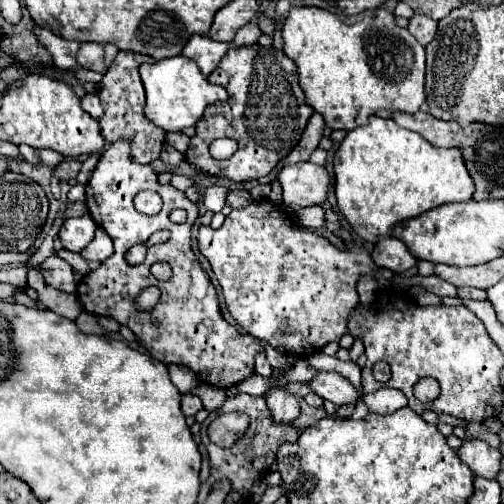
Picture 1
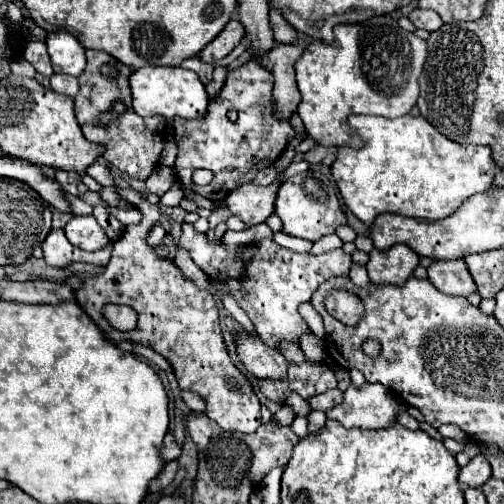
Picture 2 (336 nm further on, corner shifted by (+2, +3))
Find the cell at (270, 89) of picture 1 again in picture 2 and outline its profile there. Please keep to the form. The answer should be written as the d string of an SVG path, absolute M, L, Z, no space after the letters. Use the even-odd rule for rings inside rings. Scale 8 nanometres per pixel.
M254 57L238 69L228 71L226 83L222 91L210 101L208 115L188 121L174 119L174 137L178 135L178 157L174 169L178 171L180 183L198 191L202 197L218 203L224 201L226 195L242 183L250 183L256 173L264 167L274 165L274 161L282 155L288 141L294 137L294 129L288 121L274 117L274 77L272 73L260 65ZM228 109L238 111L238 121L230 123L226 113ZM196 169L208 169L214 173L214 179L208 185L196 187L192 181L192 173Z

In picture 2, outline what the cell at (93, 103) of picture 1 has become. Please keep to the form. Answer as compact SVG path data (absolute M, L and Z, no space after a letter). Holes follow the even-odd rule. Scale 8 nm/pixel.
M52 75L50 77L50 87L56 93L68 95L68 97L76 97L78 95L78 81L72 75Z

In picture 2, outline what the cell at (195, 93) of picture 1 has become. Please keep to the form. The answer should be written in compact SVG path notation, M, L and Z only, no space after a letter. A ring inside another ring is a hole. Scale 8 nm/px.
M140 67L130 75L130 89L134 99L134 111L140 117L162 115L166 119L184 117L198 119L208 113L208 93L194 71L186 71L182 67Z

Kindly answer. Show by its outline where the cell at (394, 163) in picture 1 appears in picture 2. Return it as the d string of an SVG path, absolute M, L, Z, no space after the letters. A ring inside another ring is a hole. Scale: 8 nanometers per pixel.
M350 115L348 123L352 131L362 139L362 147L354 149L348 145L338 147L332 163L332 175L340 189L346 207L366 225L372 225L380 213L398 213L416 219L444 219L452 215L464 199L482 193L492 187L494 163L488 147L482 145L460 145L446 139L426 119L404 115L400 119L386 119L376 115Z

